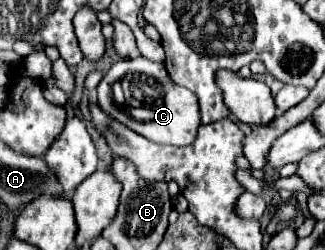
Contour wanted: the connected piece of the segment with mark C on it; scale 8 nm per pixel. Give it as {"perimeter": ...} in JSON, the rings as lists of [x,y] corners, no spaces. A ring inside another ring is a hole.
{"perimeter":[[[146,57],[120,59],[110,67],[100,85],[96,87],[98,107],[112,119],[124,123],[134,133],[174,147],[192,145],[200,127],[198,97],[186,87],[174,85],[162,63],[154,63]],[[138,117],[138,119],[136,119]]]}

